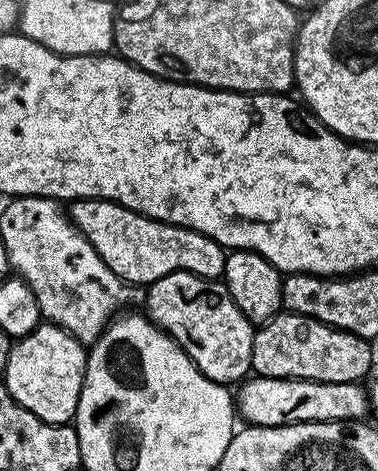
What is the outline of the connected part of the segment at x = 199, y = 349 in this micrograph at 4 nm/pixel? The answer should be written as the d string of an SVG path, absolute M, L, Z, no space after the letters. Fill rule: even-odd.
M177 271L168 273L168 277L160 277L160 281L149 284L145 291L144 311L151 324L165 331L195 363L200 373L223 385L237 384L251 374L256 327L247 321L240 309L236 309L225 282Z

